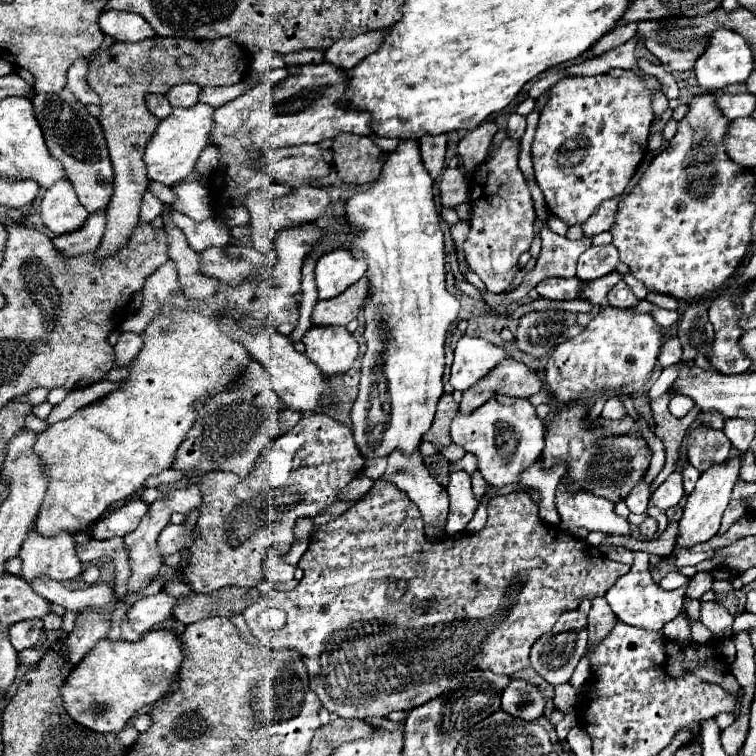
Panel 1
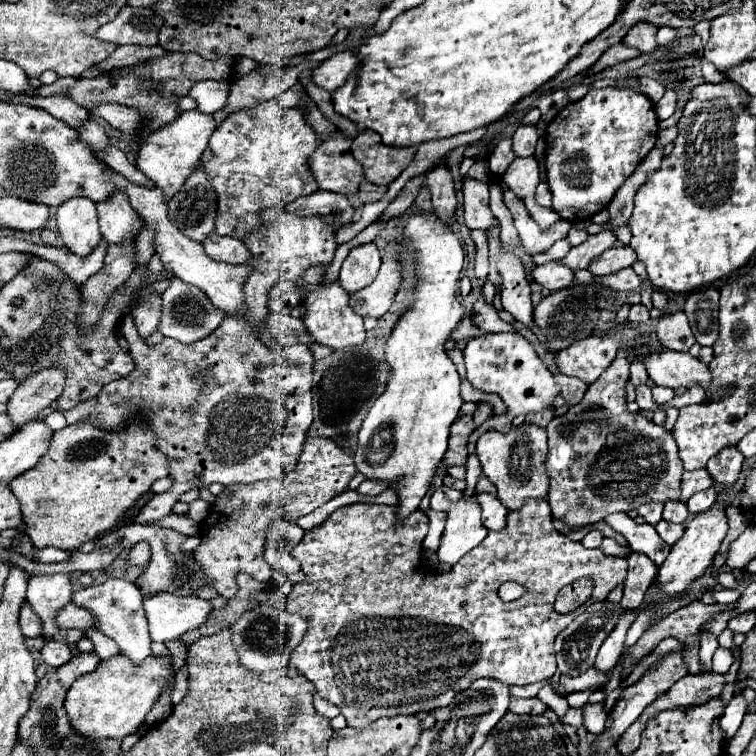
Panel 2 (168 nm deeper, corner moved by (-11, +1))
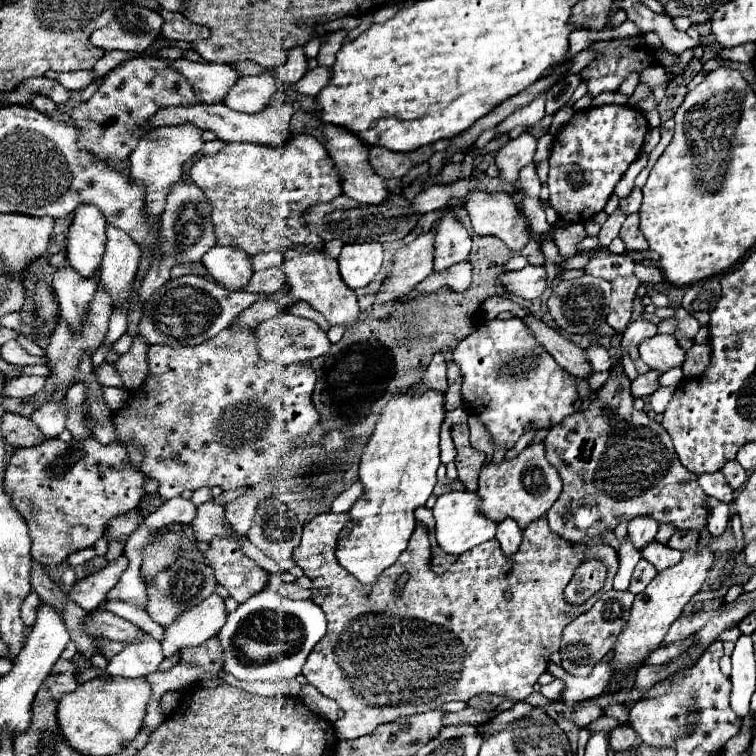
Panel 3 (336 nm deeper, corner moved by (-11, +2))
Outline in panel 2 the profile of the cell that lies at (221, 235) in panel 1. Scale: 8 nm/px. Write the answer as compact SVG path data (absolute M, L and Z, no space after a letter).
M211 233L203 241L203 247L205 247L209 257L225 261L225 263L241 265L251 257L251 253L249 253L249 249L245 247L243 241L239 241L235 237L223 237L223 235L217 235L217 233Z

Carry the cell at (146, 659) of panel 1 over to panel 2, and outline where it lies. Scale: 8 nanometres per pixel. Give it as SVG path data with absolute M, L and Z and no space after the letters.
M119 653L101 661L95 671L77 677L67 693L65 709L71 717L73 729L95 739L123 739L135 733L143 725L151 705L167 689L173 673L175 669L171 657L149 655L143 663L133 663L129 657Z

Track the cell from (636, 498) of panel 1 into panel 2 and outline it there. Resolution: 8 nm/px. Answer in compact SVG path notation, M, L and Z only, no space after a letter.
M649 501L639 507L639 515L643 515L645 521L651 525L655 525L661 519L661 513L663 513L663 505L657 501Z

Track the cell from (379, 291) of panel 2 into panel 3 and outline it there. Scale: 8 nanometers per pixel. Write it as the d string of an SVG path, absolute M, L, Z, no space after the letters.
M433 232L419 234L411 244L395 250L393 266L387 272L379 292L375 294L377 302L389 302L397 296L411 292L425 276L433 272L433 252L435 236Z

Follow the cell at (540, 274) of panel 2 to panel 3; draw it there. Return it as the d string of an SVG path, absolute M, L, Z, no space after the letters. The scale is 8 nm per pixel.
M525 266L519 272L505 272L503 276L497 278L499 284L505 288L507 294L525 298L525 300L535 300L545 292L547 288L547 276L543 266Z

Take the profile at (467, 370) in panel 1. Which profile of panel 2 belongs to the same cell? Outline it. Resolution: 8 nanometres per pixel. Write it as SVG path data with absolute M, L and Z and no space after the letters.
M489 333L485 337L475 337L475 339L471 339L467 343L467 347L463 349L463 355L465 355L467 381L475 389L481 389L485 393L497 393L497 395L501 395L501 399L507 405L507 413L511 417L525 415L525 413L549 407L553 403L553 397L559 395L559 387L555 385L553 375L549 373L549 369L545 367L545 363L537 357L537 353L531 347L531 343L523 335L519 335L519 333Z

